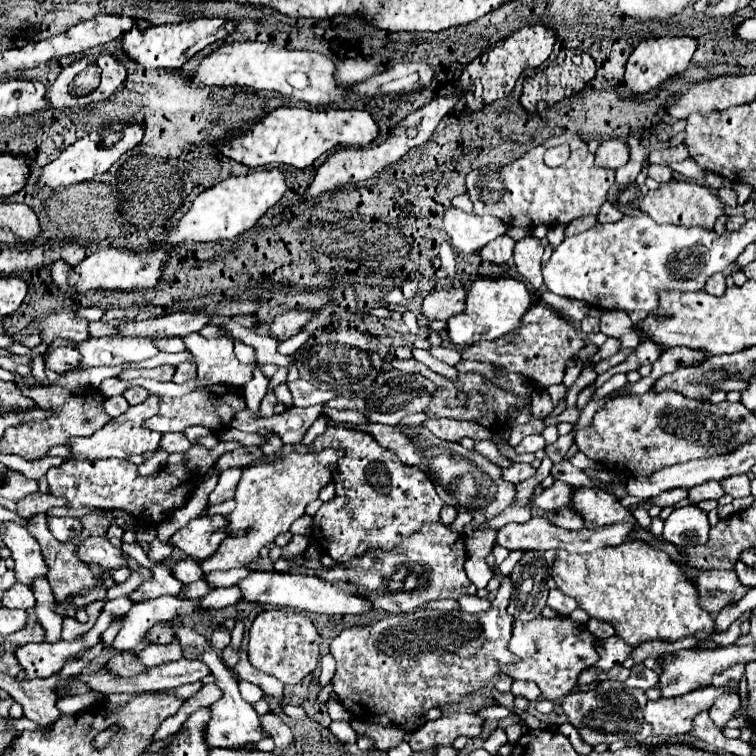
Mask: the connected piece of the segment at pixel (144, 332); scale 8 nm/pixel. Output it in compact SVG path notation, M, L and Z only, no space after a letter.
M172 313L164 317L154 317L148 321L122 321L116 335L120 337L144 337L144 339L164 339L164 337L184 337L188 333L200 331L208 323L208 317L194 313Z

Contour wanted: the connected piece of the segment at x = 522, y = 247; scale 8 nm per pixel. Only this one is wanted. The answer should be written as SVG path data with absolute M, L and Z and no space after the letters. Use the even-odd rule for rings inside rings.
M526 237L516 243L514 247L514 263L518 273L538 291L542 285L542 253L546 247L546 239L536 239L536 237Z

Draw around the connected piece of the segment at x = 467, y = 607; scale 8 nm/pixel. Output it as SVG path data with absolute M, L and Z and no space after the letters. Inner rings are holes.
M464 595L458 599L458 603L460 603L460 609L468 613L482 613L482 611L488 611L490 607L488 599L480 599L476 595Z

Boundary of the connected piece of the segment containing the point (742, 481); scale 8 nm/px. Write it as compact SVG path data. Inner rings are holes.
M746 475L722 479L720 485L724 487L724 493L728 493L732 497L748 497L750 495L750 479Z

